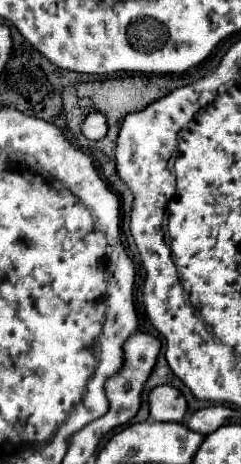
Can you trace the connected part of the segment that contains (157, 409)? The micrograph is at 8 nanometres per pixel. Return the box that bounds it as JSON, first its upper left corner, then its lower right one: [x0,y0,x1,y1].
[149,385,187,421]

